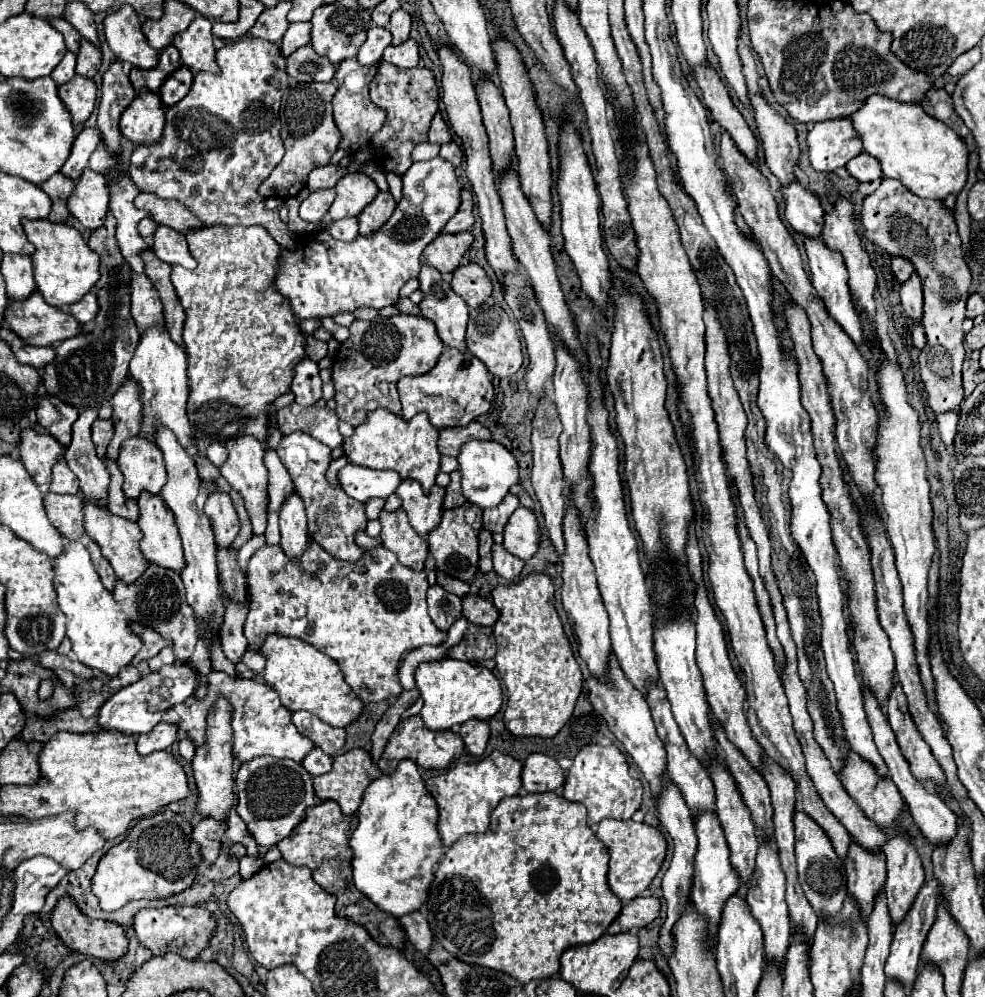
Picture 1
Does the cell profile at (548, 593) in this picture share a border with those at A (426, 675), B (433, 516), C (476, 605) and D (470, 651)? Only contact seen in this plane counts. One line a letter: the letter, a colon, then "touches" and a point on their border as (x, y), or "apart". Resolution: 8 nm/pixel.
A: touches (501, 684)
B: apart
C: touches (496, 609)
D: touches (494, 641)

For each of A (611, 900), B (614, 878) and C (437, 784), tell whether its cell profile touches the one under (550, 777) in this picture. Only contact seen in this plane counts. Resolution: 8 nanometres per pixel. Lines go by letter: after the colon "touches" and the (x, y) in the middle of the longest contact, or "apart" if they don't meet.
A: touches (543, 792)
B: apart
C: touches (520, 772)

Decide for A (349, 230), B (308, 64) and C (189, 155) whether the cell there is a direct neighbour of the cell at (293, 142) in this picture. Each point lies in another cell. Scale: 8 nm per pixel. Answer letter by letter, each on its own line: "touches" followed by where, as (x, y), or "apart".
A: apart
B: touches (311, 81)
C: touches (274, 168)

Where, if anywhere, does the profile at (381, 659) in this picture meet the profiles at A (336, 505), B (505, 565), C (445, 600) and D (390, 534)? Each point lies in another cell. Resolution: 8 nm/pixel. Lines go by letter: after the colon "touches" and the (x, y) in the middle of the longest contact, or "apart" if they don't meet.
A: touches (333, 555)
B: apart
C: touches (428, 612)
D: touches (400, 561)

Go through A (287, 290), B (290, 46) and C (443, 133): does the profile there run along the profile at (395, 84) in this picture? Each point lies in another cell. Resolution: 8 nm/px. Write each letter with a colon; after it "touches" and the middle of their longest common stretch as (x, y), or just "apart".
A: touches (407, 169)
B: apart
C: touches (429, 125)

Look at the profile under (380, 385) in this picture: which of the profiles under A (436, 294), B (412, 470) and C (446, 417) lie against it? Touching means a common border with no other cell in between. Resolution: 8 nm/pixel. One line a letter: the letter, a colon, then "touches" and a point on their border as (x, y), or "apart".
A: touches (435, 326)
B: touches (374, 410)
C: touches (414, 375)

